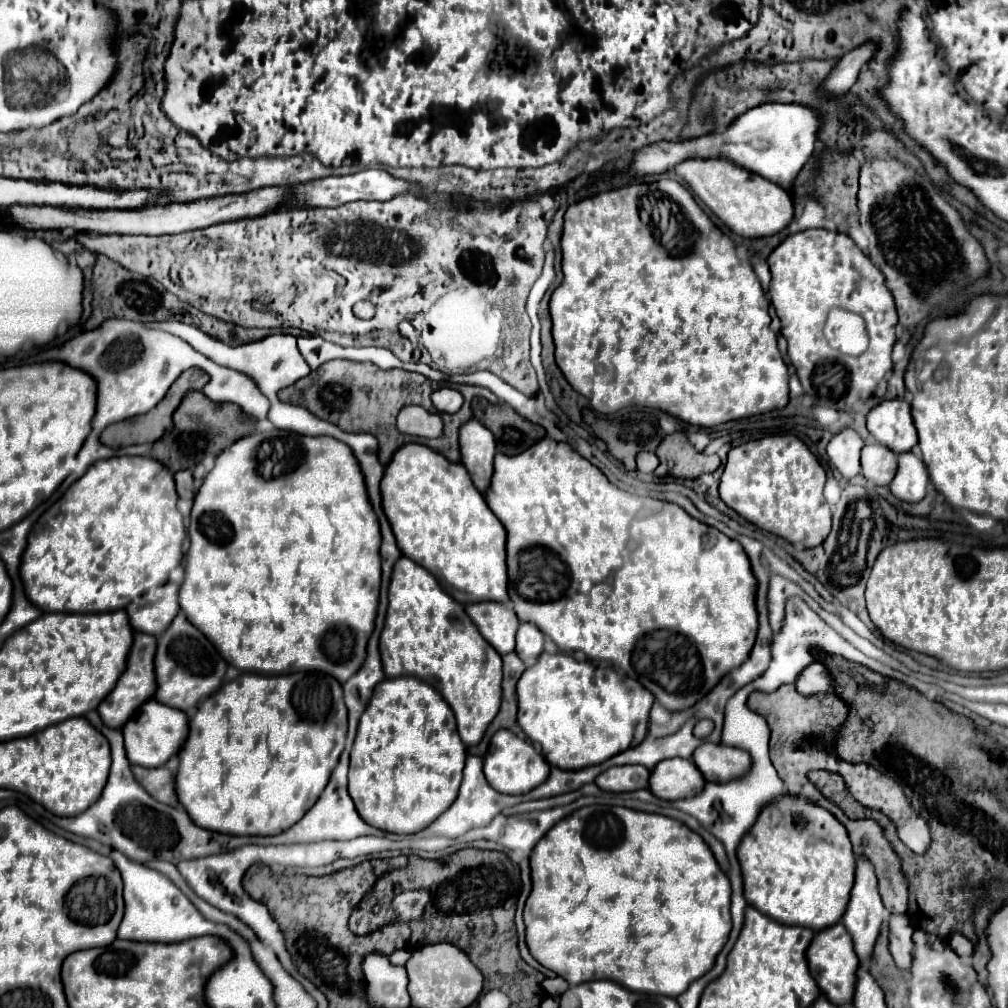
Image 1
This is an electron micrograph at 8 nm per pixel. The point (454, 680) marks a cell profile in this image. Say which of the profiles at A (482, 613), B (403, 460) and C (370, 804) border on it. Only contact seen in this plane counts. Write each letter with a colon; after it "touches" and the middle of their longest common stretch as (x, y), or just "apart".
A: touches (479, 632)
B: touches (435, 578)
C: touches (441, 695)

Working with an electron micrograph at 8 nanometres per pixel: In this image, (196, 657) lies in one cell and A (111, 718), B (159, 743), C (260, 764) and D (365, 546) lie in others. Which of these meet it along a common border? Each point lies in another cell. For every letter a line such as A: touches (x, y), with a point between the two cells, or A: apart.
A: touches (153, 666)
B: touches (168, 705)
C: touches (209, 696)
D: touches (205, 637)

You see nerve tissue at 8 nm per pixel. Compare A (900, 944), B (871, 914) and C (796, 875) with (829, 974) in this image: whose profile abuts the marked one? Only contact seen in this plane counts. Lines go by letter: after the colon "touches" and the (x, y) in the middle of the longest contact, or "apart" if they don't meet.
A: apart
B: touches (852, 941)
C: touches (827, 926)

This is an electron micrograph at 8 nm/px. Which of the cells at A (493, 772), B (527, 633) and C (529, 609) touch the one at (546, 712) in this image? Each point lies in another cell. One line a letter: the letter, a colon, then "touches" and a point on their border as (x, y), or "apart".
A: touches (538, 750)
B: touches (536, 659)
C: touches (642, 686)

